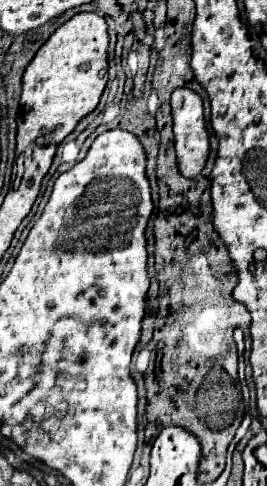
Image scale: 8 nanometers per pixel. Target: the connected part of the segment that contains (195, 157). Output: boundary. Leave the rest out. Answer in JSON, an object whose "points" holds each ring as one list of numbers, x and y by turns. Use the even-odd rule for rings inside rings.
{"points":[[176,88,170,104,178,170,184,178,194,178,202,172,208,158,208,132,204,126,202,98,188,88]]}

